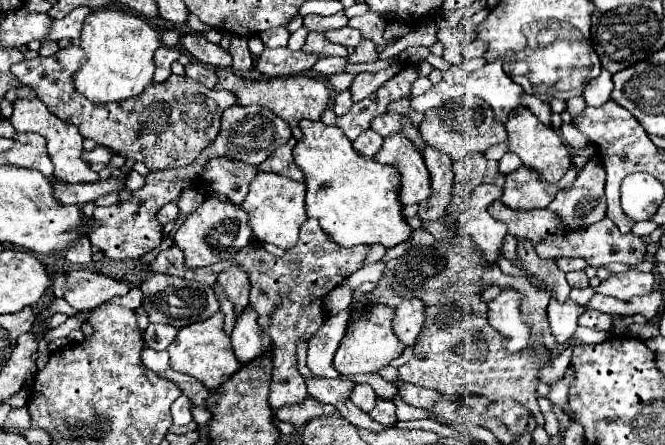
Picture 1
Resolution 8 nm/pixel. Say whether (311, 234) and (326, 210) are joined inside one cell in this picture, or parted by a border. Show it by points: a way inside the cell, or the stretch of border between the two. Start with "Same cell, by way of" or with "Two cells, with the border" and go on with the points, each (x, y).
Two cells, with the border (307, 218), (315, 218), (317, 223), (320, 224), (320, 228), (340, 246), (351, 248), (357, 245), (368, 245), (369, 247)

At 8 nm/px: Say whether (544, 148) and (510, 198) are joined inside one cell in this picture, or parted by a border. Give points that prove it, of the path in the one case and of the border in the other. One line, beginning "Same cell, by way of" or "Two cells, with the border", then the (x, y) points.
Two cells, with the border (523, 165), (533, 170), (533, 173), (536, 173), (541, 181), (547, 183), (559, 182), (573, 165)

